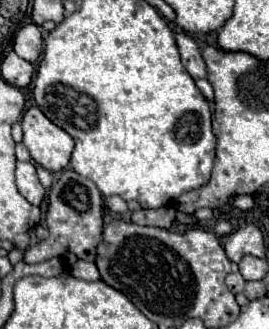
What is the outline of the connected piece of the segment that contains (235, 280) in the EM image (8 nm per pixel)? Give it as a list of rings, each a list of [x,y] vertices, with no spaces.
[[[230,273],[230,275],[226,275],[226,285],[228,285],[228,289],[230,289],[232,293],[242,293],[246,281],[242,279],[242,275],[234,275],[234,273]]]

